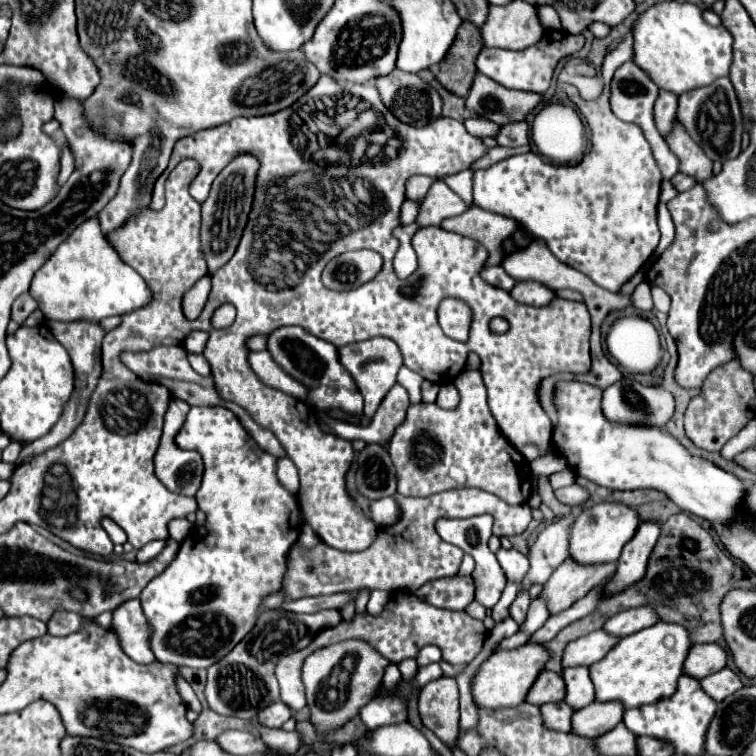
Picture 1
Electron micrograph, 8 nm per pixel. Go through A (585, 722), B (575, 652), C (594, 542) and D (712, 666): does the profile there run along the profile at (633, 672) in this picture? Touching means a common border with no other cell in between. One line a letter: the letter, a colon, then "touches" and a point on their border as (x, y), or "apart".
A: touches (612, 701)
B: touches (605, 655)
C: apart
D: touches (685, 659)

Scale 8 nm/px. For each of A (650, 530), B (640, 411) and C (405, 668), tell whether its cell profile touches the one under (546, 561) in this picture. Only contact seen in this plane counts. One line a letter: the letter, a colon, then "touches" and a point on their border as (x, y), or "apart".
A: apart
B: apart
C: apart

